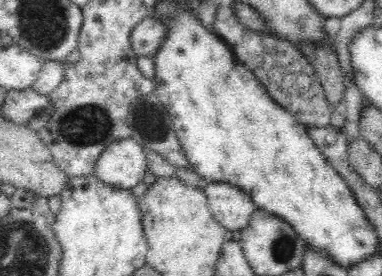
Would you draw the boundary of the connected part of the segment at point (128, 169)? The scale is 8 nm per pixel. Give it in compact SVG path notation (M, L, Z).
M132 137L118 139L110 143L102 153L94 174L108 185L123 190L131 190L144 182L149 172L144 148Z

